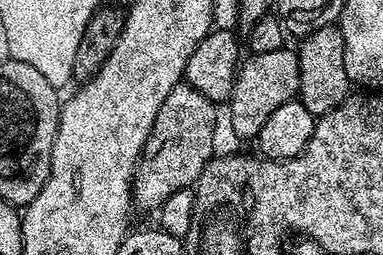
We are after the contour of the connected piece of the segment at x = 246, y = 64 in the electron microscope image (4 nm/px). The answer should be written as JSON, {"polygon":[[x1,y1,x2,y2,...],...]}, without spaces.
{"polygon":[[278,46,269,52,258,52,240,61,237,79,233,81,233,92,227,101,229,124,237,136,256,138,263,122,287,102,298,99,299,58,289,46]]}

